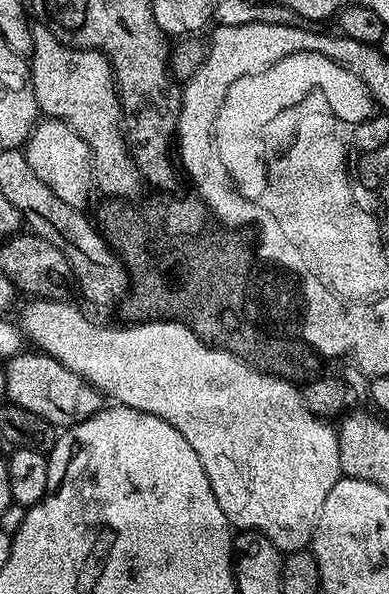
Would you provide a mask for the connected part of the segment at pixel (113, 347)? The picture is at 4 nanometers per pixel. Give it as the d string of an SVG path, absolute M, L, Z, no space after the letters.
M31 300L28 301L28 306L23 310L22 333L27 338L28 336L31 337L39 345L36 347L42 353L55 358L65 368L69 368L69 372L83 378L84 381L95 387L100 394L110 399L112 403L152 414L169 424L173 424L173 428L177 428L177 432L181 432L181 436L185 436L185 440L189 440L193 452L197 452L197 456L205 468L205 476L209 476L213 496L217 500L217 504L221 504L221 512L225 512L227 521L231 523L232 527L238 528L240 531L259 531L281 552L306 550L310 547L311 537L317 524L317 516L321 512L321 504L325 504L325 496L329 496L333 484L337 484L341 477L339 472L339 436L334 425L328 424L313 412L309 412L302 393L292 383L280 378L274 378L268 374L260 374L259 371L247 366L242 360L233 357L229 352L207 346L184 322L145 322L131 324L128 330L114 330L111 326L98 326L97 323L90 322L77 307L70 306L67 302L51 301Z

